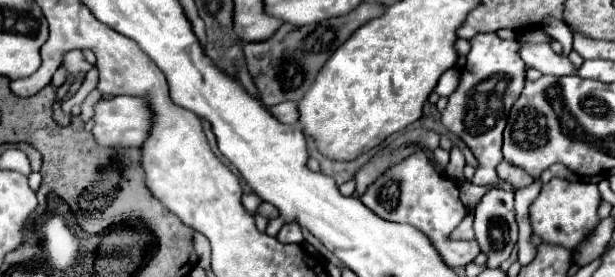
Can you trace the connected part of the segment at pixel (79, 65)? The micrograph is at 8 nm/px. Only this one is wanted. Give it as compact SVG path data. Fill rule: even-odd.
M70 50L70 52L64 54L64 64L62 64L62 68L66 68L70 80L76 80L80 72L92 70L92 64L88 64L88 62L82 58L82 52L80 52L80 50Z

